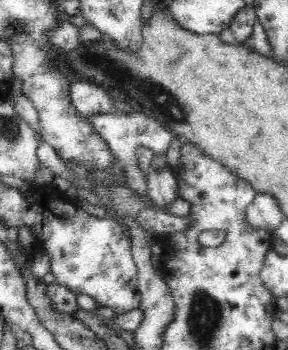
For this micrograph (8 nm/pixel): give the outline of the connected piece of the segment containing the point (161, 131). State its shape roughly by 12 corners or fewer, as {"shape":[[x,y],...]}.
{"shape":[[143,112],[88,117],[121,162],[127,187],[148,196],[137,149],[165,153],[173,133]]}

